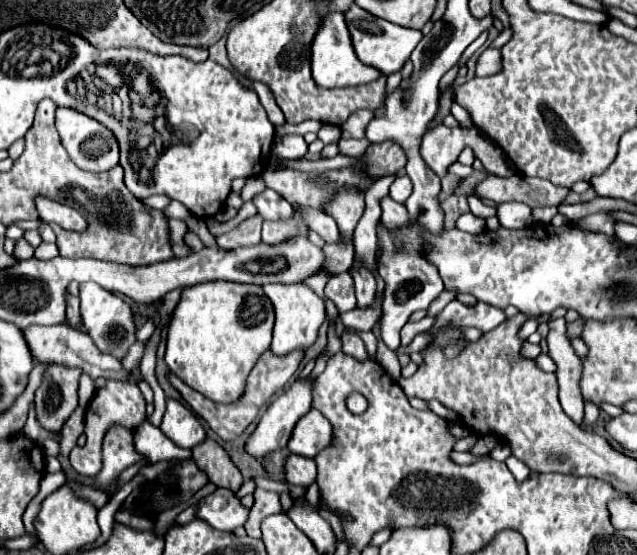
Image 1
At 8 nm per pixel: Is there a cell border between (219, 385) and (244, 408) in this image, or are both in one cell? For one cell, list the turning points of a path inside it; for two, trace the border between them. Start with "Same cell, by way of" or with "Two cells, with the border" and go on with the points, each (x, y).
Two cells, with the border (192, 387), (199, 392), (199, 395), (204, 395), (214, 402), (231, 404), (232, 402), (237, 402), (245, 394), (249, 375)

